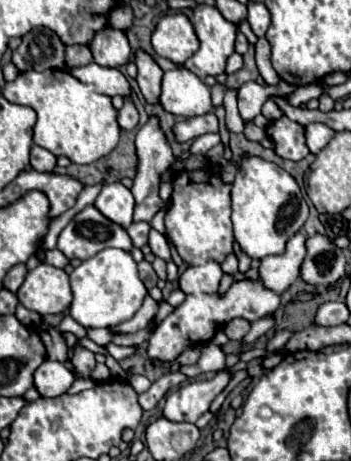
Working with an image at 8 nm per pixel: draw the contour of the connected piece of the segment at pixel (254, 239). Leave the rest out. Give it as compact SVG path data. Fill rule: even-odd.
M247 157L241 161L241 169L233 181L231 201L235 241L251 259L285 253L287 241L303 229L309 217L309 207L297 181L287 171L283 171L275 163L263 161L261 157Z

